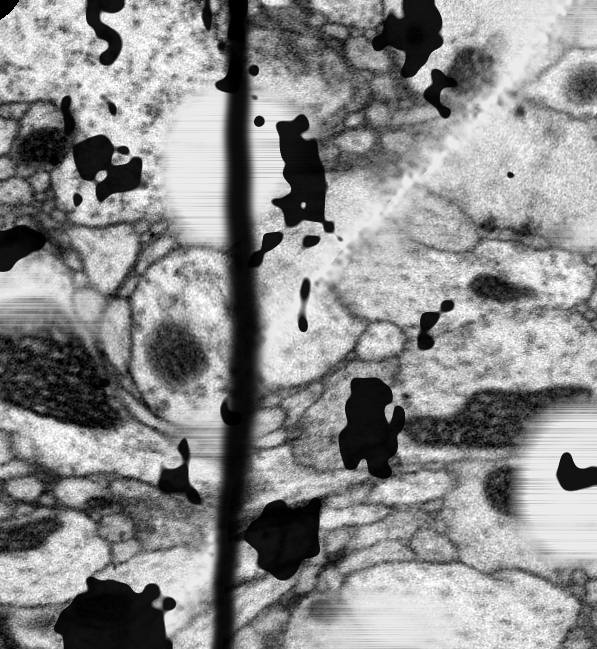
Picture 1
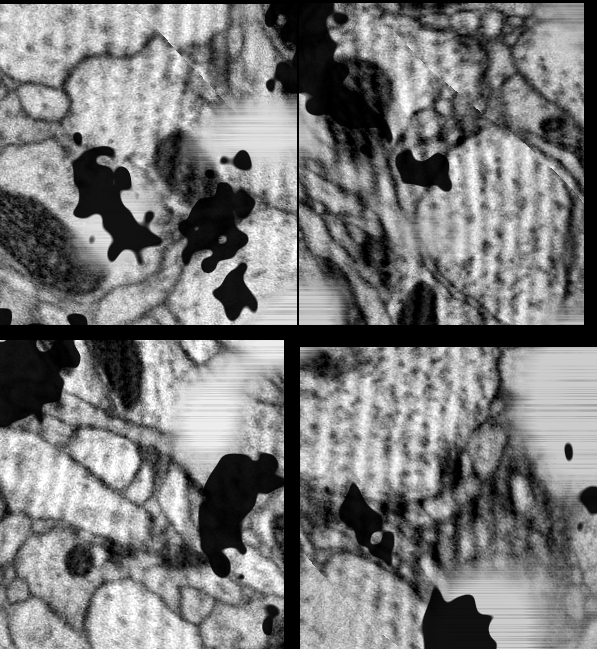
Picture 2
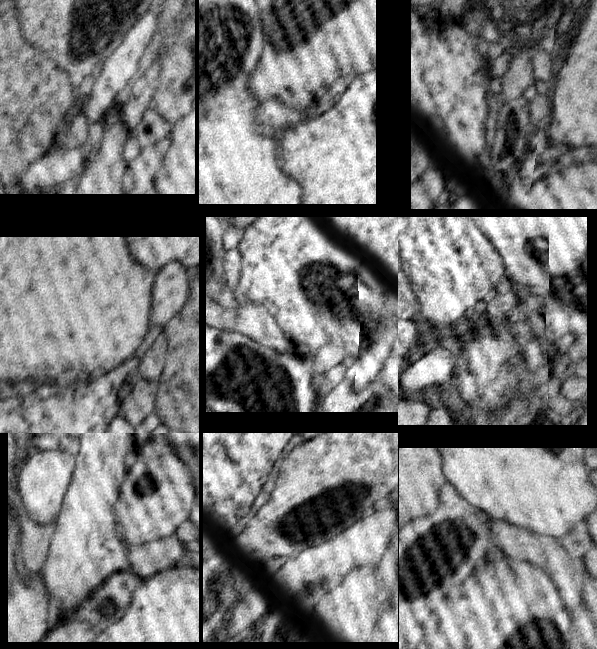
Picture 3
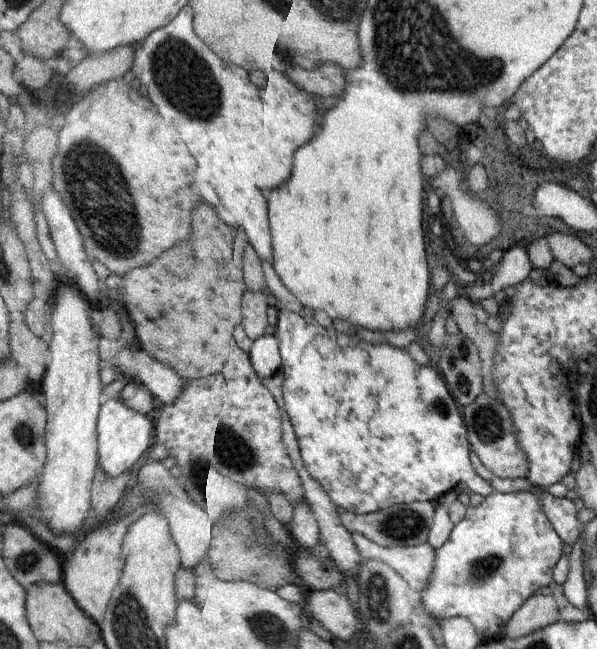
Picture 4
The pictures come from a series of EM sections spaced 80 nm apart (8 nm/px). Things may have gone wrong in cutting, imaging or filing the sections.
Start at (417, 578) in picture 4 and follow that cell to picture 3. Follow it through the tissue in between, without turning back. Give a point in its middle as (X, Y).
(325, 484)

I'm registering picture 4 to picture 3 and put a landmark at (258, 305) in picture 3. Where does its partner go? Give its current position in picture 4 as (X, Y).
(533, 602)

